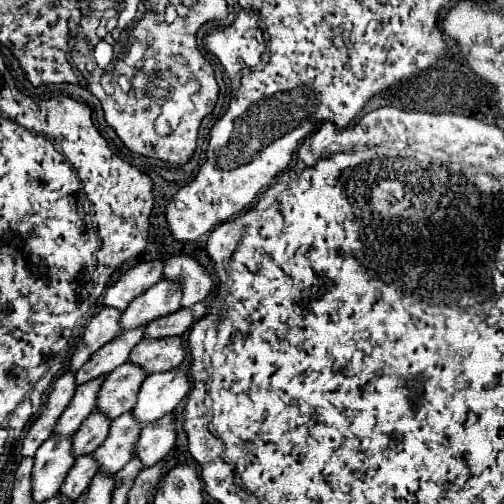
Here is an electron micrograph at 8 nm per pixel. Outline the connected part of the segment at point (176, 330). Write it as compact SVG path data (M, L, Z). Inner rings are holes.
M198 302L190 308L180 308L174 314L160 316L146 326L144 338L166 338L166 336L182 336L186 334L204 314L208 312L208 306L204 302Z

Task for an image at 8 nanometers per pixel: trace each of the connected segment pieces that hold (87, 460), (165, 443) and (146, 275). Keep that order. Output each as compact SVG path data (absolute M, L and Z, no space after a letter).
M82 454L76 458L76 464L72 466L72 470L68 472L64 486L60 488L60 492L64 496L68 496L70 500L80 498L80 494L90 486L92 476L98 472L100 464L92 454Z
M170 412L142 428L140 440L136 442L136 456L142 458L144 466L152 466L162 460L176 442L176 414Z
M164 258L150 260L150 262L138 262L130 270L126 270L108 290L104 296L104 304L124 310L132 298L142 294L146 288L154 286L162 280L164 270Z

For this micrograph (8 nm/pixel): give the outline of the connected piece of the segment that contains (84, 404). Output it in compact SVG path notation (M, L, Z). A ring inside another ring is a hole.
M94 378L90 382L84 382L76 388L76 394L68 406L68 410L64 410L64 414L60 416L60 426L56 426L56 434L60 436L72 436L80 424L96 410L96 400L98 400L98 392L100 386L104 384L104 378Z

